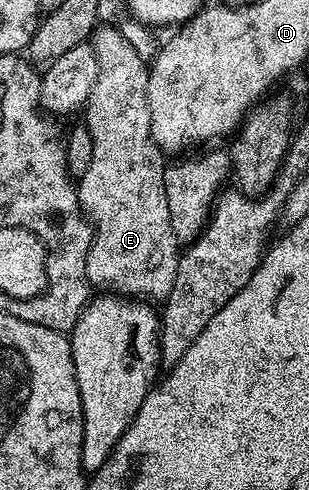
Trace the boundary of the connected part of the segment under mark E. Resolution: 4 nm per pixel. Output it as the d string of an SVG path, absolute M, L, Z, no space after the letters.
M99 24L92 44L98 70L92 95L84 106L84 124L92 135L92 163L76 185L82 212L94 230L86 274L95 290L162 303L176 283L180 242L172 235L164 195L167 162L150 134L148 61L115 26Z

